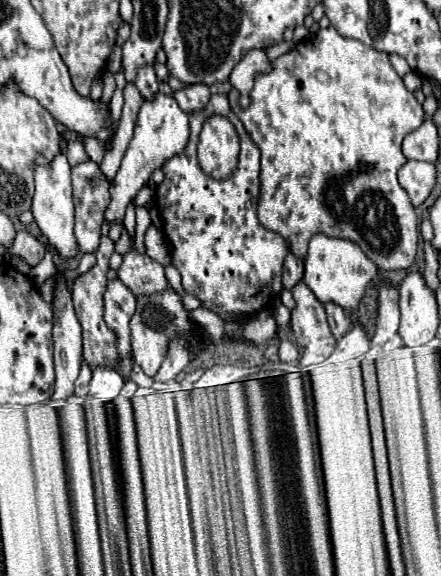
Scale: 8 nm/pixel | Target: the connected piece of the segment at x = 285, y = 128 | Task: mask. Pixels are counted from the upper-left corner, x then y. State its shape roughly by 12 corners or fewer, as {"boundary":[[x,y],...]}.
{"boundary":[[334,27],[258,73],[260,223],[408,269],[424,109]]}

